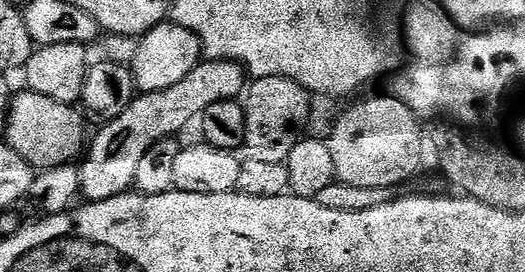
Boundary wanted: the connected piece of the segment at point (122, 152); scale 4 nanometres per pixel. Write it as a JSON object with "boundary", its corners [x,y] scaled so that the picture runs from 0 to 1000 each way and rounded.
{"boundary":[[[394,217],[377,232],[360,283],[337,298],[337,313],[322,313],[322,327],[312,335],[284,335],[255,360],[215,449],[181,482],[175,526],[171,515],[150,614],[152,721],[164,743],[183,746],[244,713],[257,684],[269,588],[299,518],[339,500],[339,482],[354,452],[370,438],[373,449],[402,386],[453,368],[472,305],[474,279],[455,232],[440,217]]]}

